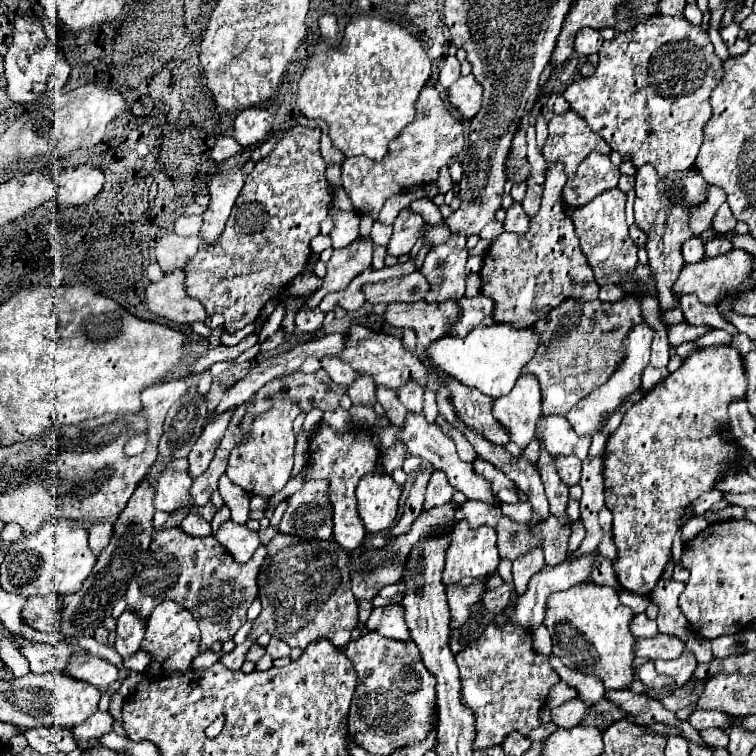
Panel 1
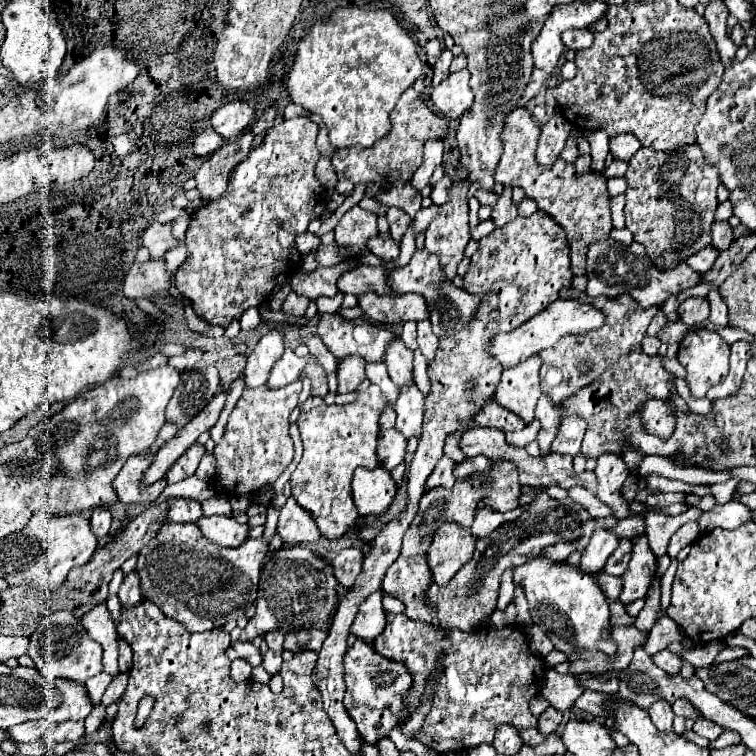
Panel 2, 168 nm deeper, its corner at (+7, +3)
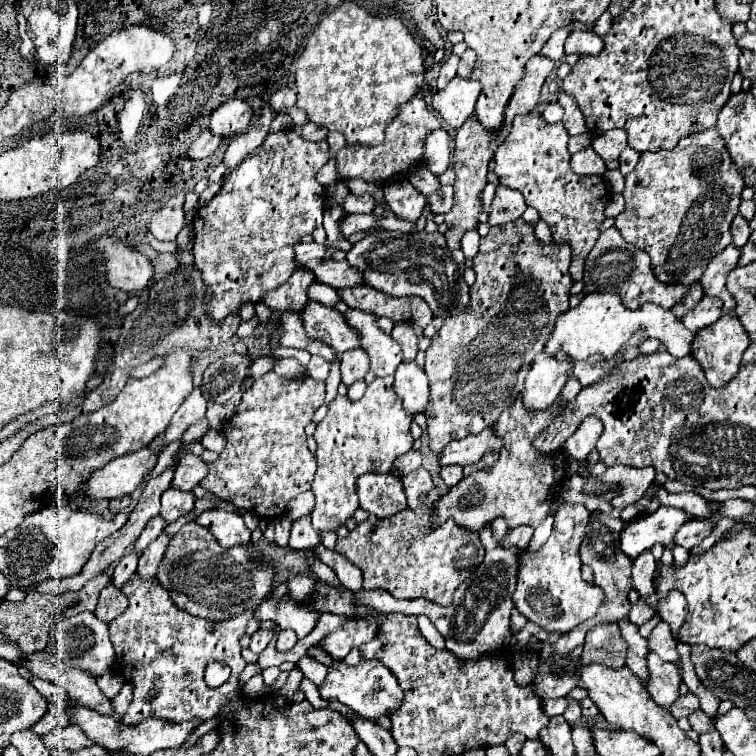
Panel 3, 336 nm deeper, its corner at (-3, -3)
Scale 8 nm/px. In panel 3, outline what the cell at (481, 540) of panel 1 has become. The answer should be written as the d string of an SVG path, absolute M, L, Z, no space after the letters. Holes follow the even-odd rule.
M425 496L421 498L421 504L417 510L405 508L391 518L377 518L371 514L365 522L361 522L355 530L351 530L347 538L339 538L337 552L347 556L355 566L363 570L365 590L383 588L383 590L389 590L395 598L419 598L421 596L421 598L447 606L453 598L455 588L465 580L465 574L475 570L475 566L481 562L479 558L485 552L485 548L481 546L479 534L469 532L453 522L447 522L437 530L429 530L431 508L423 508L423 500Z

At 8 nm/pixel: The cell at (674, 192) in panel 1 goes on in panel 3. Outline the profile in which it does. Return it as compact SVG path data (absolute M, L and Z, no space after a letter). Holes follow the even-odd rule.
M705 130L703 134L695 134L691 138L681 138L675 150L665 152L643 152L635 170L625 176L623 198L627 208L623 214L615 218L615 228L621 232L625 242L645 250L651 256L655 276L665 284L695 284L707 264L731 244L729 226L739 208L739 194L743 190L743 178L735 166L731 166L731 158L727 158L727 150L723 150L723 140L717 130Z

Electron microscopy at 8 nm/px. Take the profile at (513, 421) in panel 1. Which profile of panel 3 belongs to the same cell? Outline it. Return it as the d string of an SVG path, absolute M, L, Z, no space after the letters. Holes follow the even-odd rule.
M539 354L525 378L525 388L521 390L521 400L527 410L547 410L553 406L567 382L569 368L571 362L561 364L555 360L555 356Z

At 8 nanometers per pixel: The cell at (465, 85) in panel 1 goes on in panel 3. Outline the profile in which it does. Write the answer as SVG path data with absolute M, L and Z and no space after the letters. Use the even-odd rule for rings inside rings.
M455 76L443 90L433 96L431 104L449 128L461 128L473 114L479 94L481 84L477 80L463 80Z

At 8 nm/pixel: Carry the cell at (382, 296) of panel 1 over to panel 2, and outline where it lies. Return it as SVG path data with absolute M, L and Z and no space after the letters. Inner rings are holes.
M361 264L357 268L347 268L339 276L337 288L343 294L355 294L355 296L361 292L375 292L379 296L389 296L389 294L393 294L393 290L385 282L385 278L387 278L385 268Z

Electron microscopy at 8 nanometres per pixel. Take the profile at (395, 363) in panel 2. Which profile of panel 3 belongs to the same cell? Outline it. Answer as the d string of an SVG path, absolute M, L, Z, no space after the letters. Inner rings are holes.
M407 322L395 324L391 336L395 342L399 342L399 346L403 350L403 362L413 362L417 356L417 336L415 336L411 324L407 324Z

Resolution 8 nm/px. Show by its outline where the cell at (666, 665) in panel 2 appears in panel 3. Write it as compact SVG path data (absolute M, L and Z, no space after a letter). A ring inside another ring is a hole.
M649 652L647 656L647 668L651 674L651 684L649 684L649 694L651 698L669 712L669 708L677 702L679 698L679 685L681 684L681 674L677 664L661 660L657 654Z

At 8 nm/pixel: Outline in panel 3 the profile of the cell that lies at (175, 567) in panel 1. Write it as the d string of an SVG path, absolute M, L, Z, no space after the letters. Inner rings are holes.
M187 522L181 532L169 540L157 580L179 610L211 622L223 622L245 610L257 610L267 598L273 580L273 560L265 558L253 542L247 546L223 548L207 528L197 522Z

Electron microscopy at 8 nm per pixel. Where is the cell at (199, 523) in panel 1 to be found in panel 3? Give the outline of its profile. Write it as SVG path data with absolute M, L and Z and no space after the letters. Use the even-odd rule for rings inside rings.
M169 488L163 496L161 496L161 512L159 516L171 524L177 518L189 514L195 510L195 496L193 492L181 492L175 488Z

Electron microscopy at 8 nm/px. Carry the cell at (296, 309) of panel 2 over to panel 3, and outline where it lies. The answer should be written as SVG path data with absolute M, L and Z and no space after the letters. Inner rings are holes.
M297 268L295 274L291 274L291 278L283 286L279 286L279 290L273 290L271 294L267 294L265 304L271 310L295 310L295 312L303 312L303 308L309 302L307 290L309 290L309 286L313 282L315 282L313 272Z

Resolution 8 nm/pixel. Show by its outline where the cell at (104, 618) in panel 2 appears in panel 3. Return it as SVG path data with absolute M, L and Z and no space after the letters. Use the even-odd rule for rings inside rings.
M109 584L101 596L99 596L99 602L97 602L97 608L95 608L95 616L105 622L105 624L111 624L117 616L123 614L123 610L127 608L127 598L125 594L115 588L113 584Z

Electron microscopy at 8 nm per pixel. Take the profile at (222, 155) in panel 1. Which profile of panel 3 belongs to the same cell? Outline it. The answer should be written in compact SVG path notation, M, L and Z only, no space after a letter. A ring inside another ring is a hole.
M205 130L205 132L201 132L201 136L189 146L187 156L189 156L189 158L197 158L197 160L209 158L211 154L215 154L215 152L219 150L221 142L223 142L223 138L219 138L219 136L215 136L215 134L211 134L209 130Z

